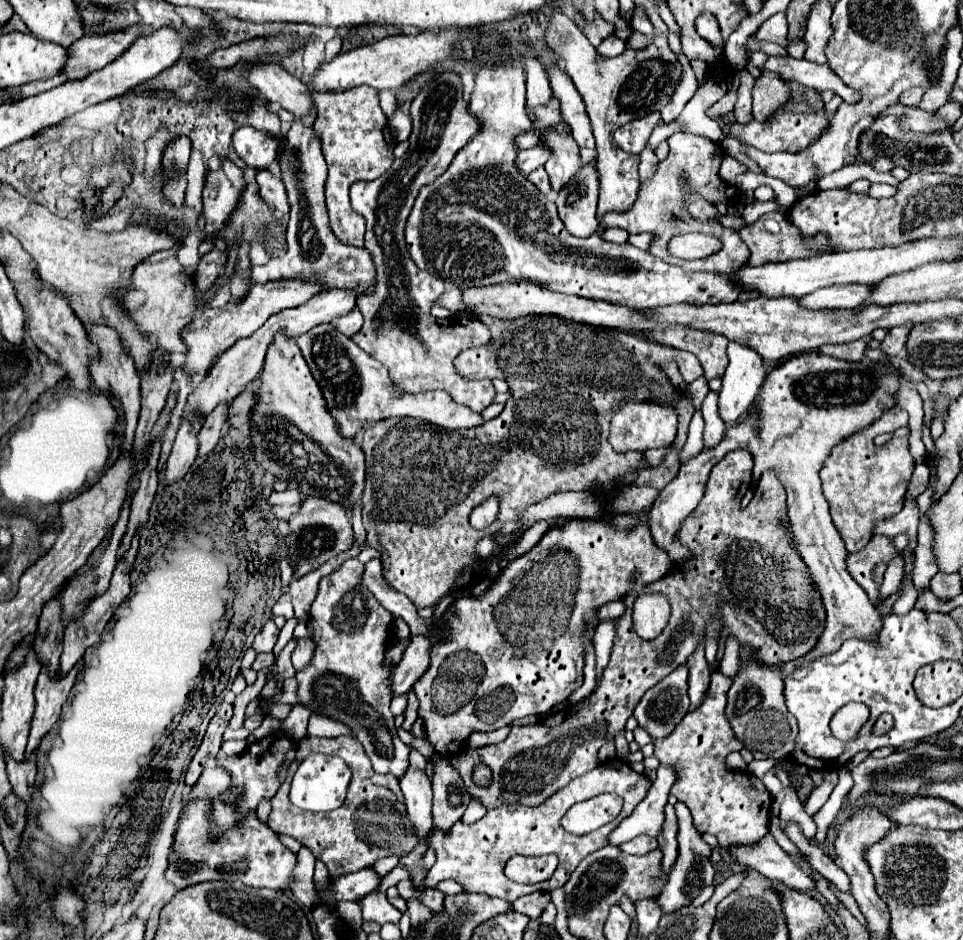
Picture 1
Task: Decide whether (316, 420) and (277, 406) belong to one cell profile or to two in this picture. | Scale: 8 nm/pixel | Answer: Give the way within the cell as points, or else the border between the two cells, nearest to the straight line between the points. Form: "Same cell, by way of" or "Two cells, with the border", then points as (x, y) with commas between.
Same cell, by way of (298, 414)

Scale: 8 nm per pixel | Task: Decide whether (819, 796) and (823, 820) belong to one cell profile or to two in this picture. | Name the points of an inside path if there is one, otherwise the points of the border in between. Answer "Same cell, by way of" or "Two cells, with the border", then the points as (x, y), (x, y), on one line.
Two cells, with the border (811, 817), (828, 801), (841, 776)

